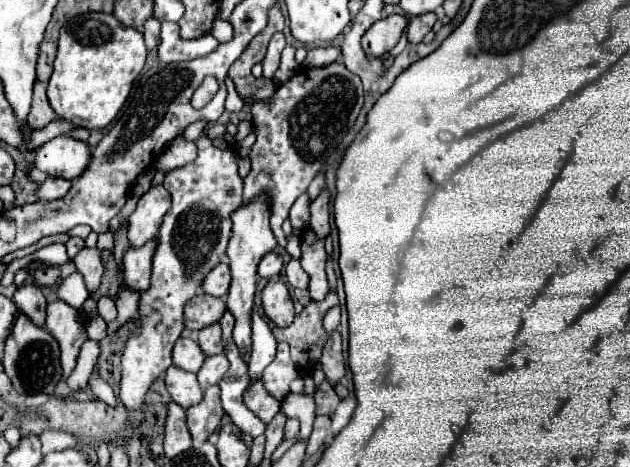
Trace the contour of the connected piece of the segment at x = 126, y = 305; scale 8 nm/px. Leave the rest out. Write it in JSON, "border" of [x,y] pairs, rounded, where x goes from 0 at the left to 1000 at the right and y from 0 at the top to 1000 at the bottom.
{"border":[[[198,610],[194,612],[194,623],[183,640],[186,662],[186,681],[170,698],[170,717],[178,717],[186,702],[219,675],[219,660],[224,630],[221,625],[206,623]]]}

